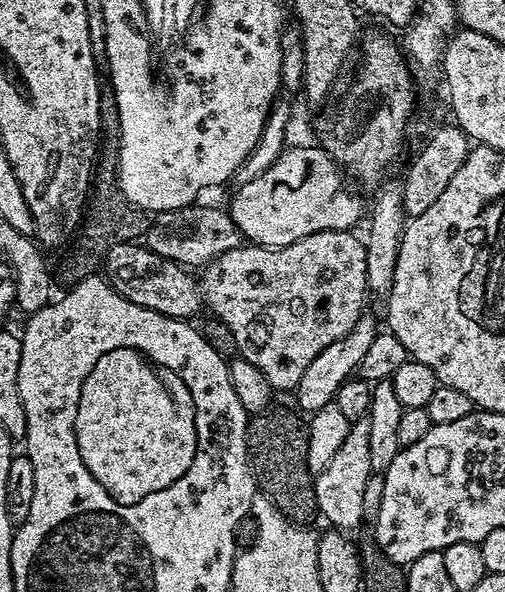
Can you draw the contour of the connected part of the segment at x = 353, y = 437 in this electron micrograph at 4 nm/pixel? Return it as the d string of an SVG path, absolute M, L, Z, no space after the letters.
M362 419L351 424L345 441L341 441L341 449L337 449L333 458L318 468L313 479L318 514L324 515L332 528L351 533L358 523L364 522L361 504L365 497L365 481L369 481L372 473L369 461L369 421Z

